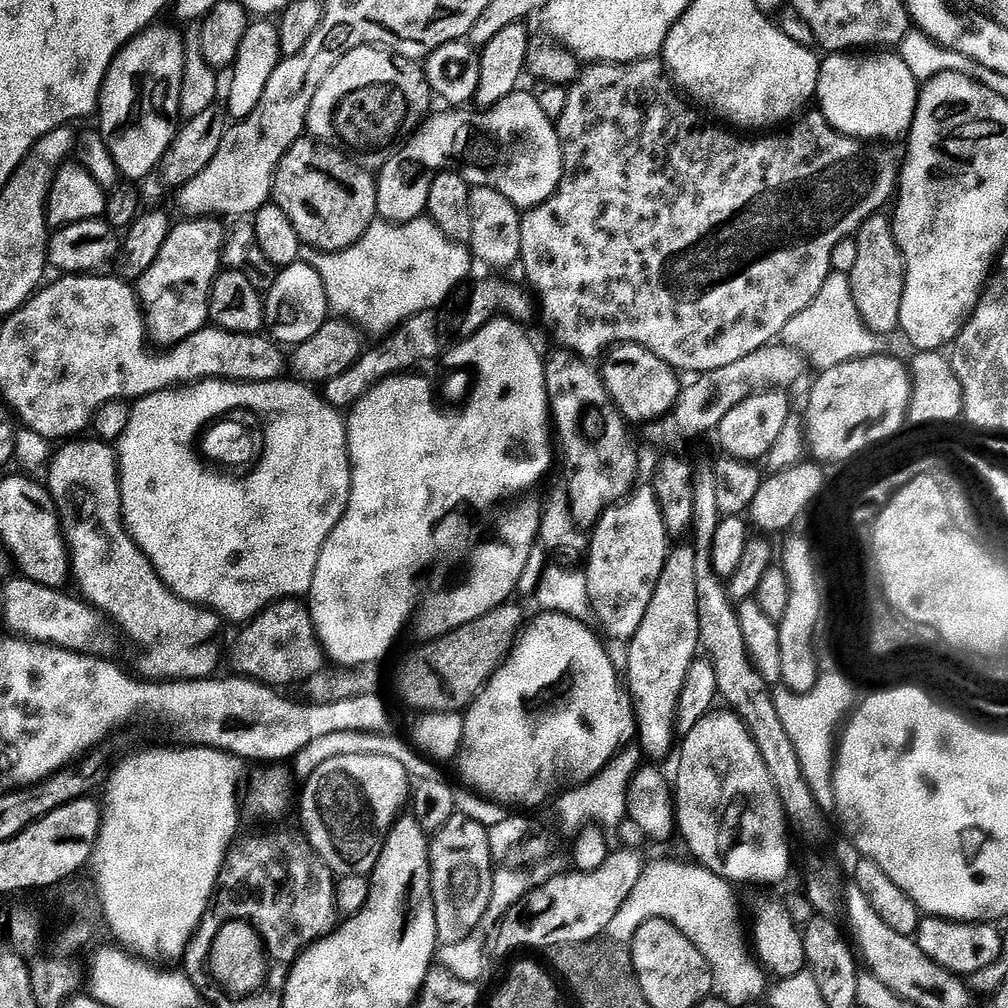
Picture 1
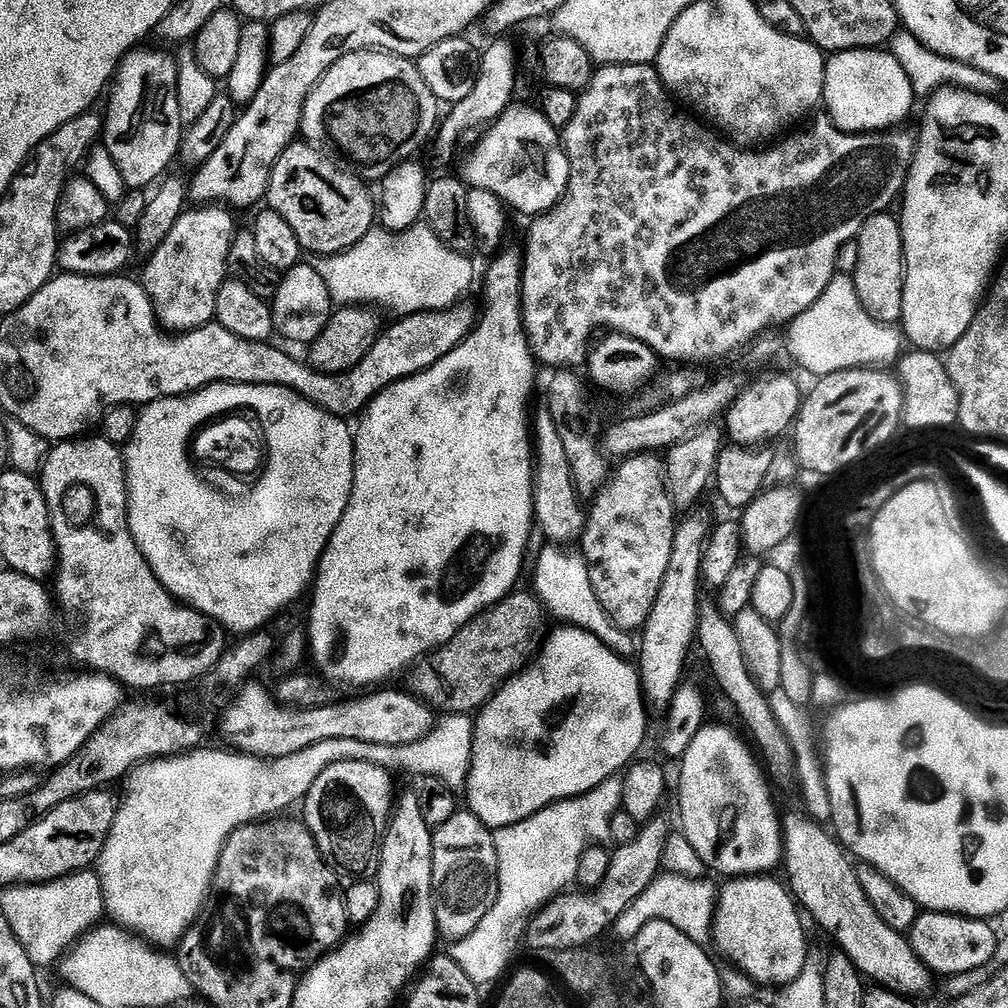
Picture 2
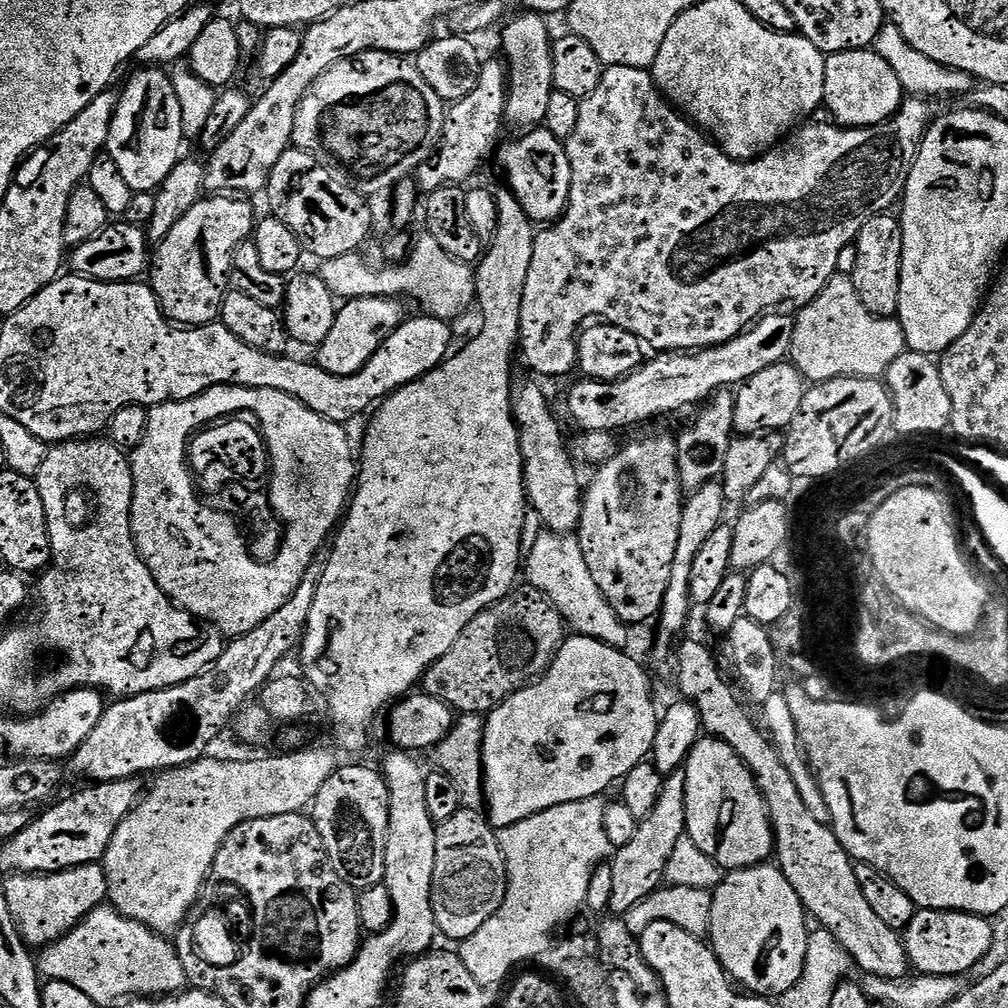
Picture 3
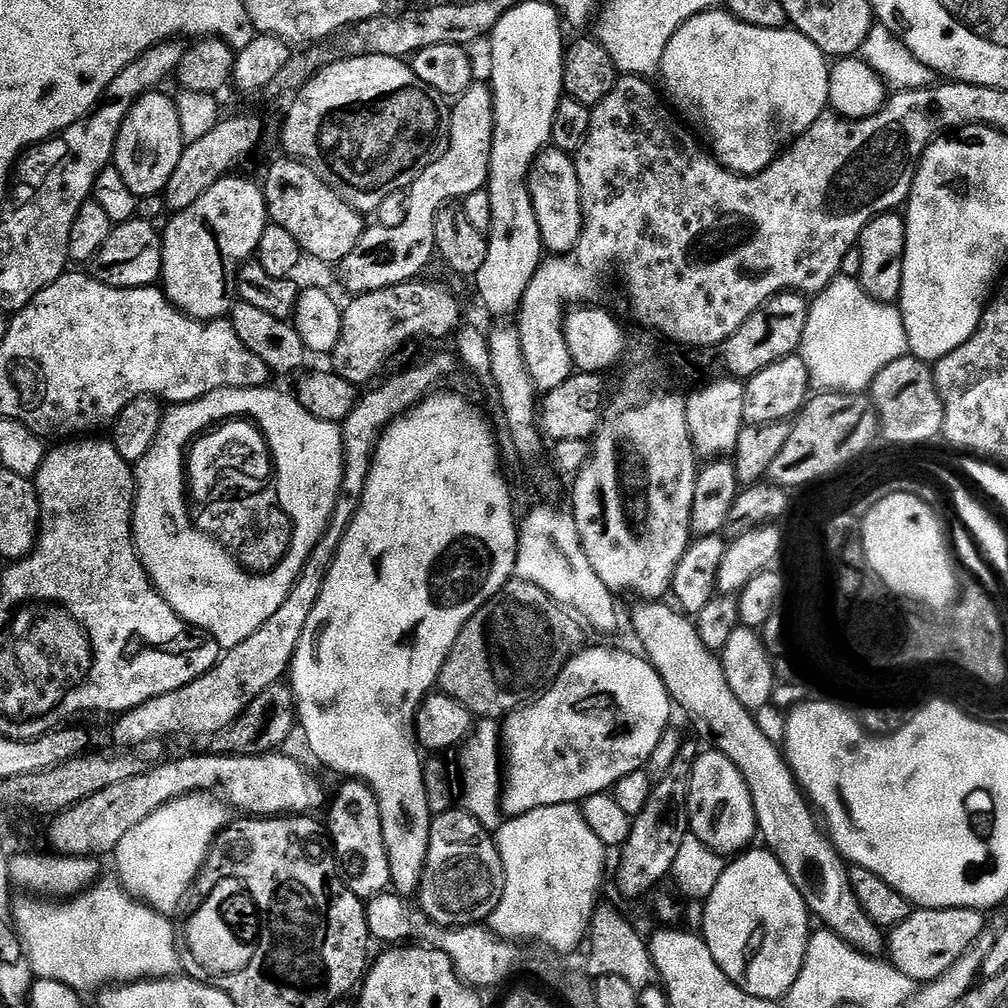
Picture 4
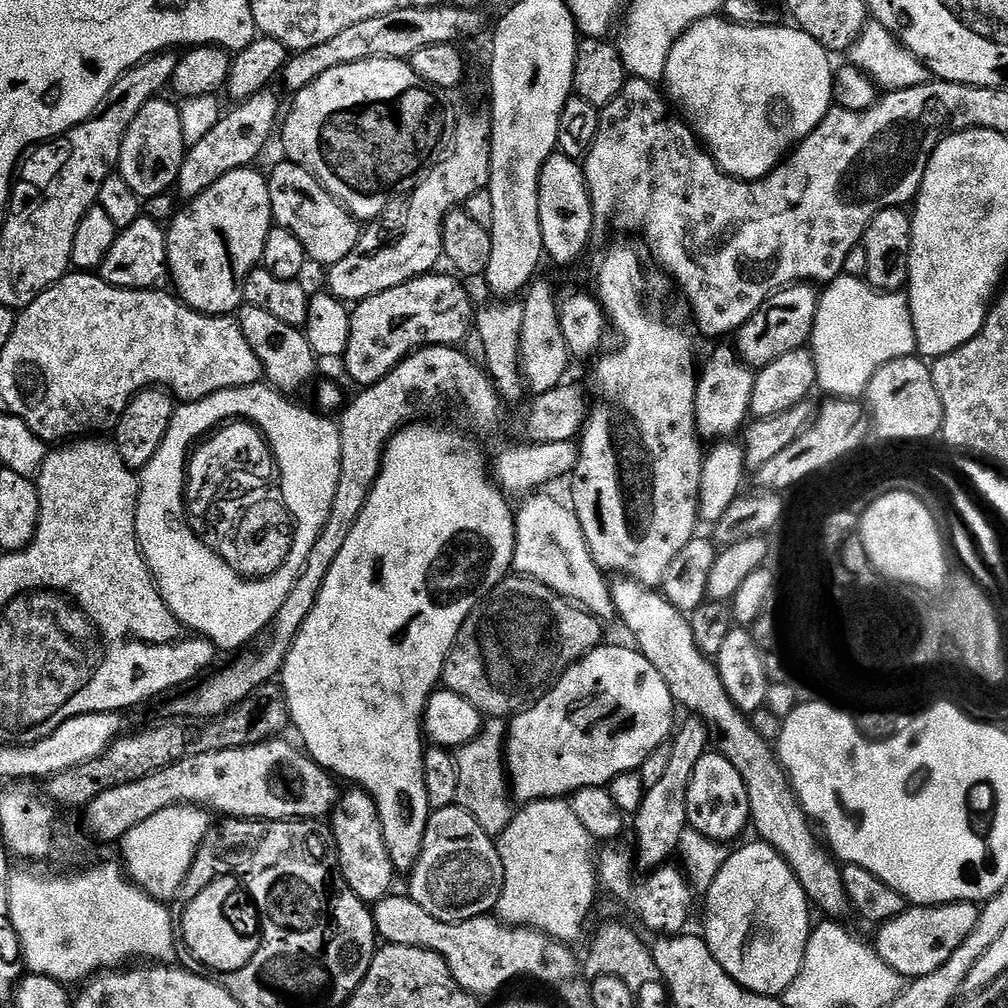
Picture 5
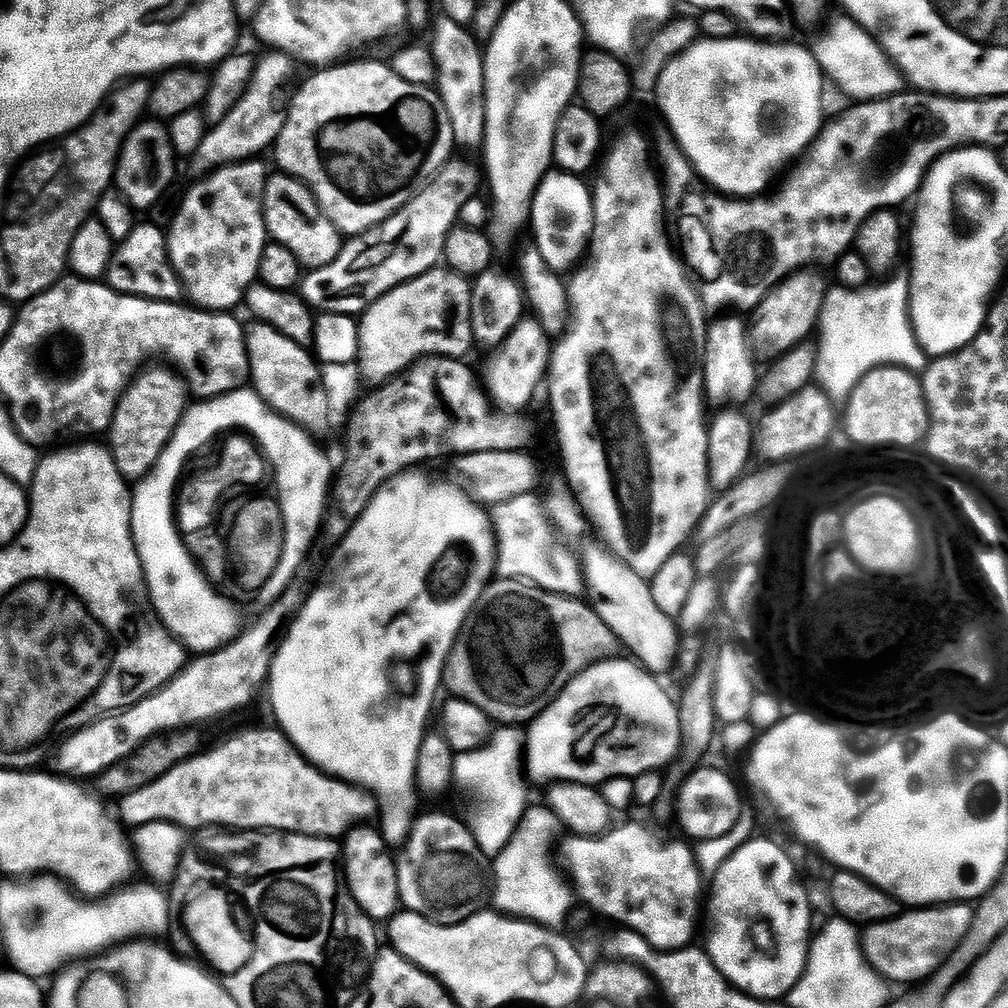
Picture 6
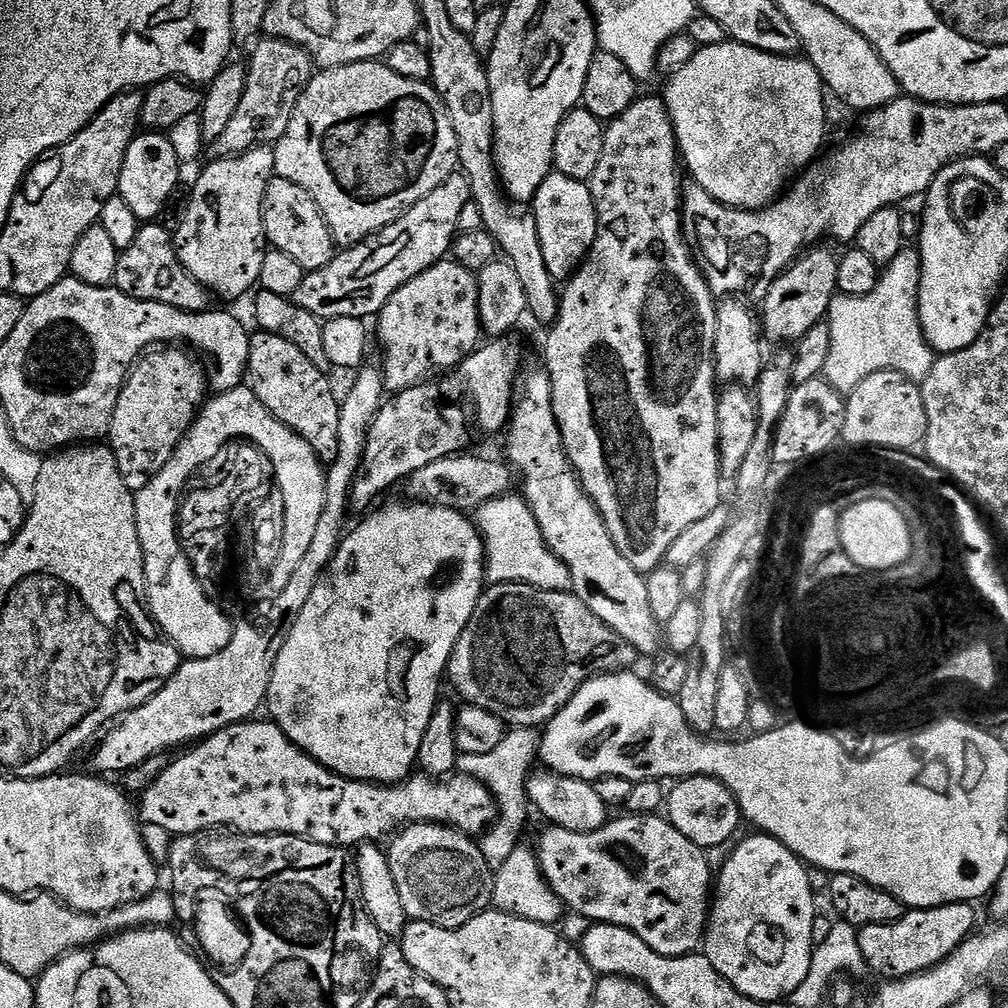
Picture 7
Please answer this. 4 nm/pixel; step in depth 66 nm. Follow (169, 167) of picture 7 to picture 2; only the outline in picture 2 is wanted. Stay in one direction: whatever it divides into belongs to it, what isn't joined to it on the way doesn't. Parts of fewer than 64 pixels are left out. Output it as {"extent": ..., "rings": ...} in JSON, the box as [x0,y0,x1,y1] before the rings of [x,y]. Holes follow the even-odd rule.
{"extent":[102,46,186,189],"rings":[[[148,46],[137,47],[120,61],[106,96],[108,116],[106,112],[103,117],[102,142],[110,150],[110,158],[114,158],[114,166],[122,170],[129,189],[155,185],[165,175],[163,172],[180,155],[180,142],[186,131],[182,114],[178,114],[177,57],[144,47]]]}

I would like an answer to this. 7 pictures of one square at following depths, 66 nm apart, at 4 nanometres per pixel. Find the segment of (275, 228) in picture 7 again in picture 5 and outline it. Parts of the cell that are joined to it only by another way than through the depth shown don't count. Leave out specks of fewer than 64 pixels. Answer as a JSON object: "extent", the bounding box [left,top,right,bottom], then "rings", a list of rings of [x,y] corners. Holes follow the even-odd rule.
{"extent":[268,162,362,266],"rings":[[[291,162],[283,163],[268,176],[275,227],[290,230],[290,234],[294,234],[294,238],[298,238],[298,242],[304,247],[304,252],[313,265],[331,266],[342,262],[342,258],[357,251],[362,240],[361,225],[305,168]]]}

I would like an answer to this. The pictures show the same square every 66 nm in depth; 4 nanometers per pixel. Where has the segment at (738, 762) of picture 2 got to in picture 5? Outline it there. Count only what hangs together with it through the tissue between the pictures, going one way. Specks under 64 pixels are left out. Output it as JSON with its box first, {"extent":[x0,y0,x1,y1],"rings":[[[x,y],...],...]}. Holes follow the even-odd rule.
{"extent":[688,750,751,840],"rings":[[[712,750],[703,755],[688,786],[688,823],[692,829],[701,832],[708,840],[736,840],[743,834],[744,827],[749,827],[751,814],[748,791],[738,770],[734,770],[732,763],[719,751]]]}

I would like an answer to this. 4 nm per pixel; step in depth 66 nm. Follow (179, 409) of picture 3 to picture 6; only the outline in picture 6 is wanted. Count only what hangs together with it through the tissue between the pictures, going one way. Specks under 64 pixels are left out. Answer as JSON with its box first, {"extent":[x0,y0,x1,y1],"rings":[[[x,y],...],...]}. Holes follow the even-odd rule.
{"extent":[132,390,334,654],"rings":[[[241,390],[228,392],[224,396],[216,396],[212,400],[196,402],[185,412],[180,419],[180,424],[174,430],[170,442],[165,446],[163,454],[152,471],[135,485],[132,498],[132,537],[138,550],[138,558],[144,567],[144,582],[148,589],[151,605],[159,617],[159,623],[163,624],[177,640],[181,641],[189,653],[203,654],[205,652],[217,652],[219,648],[225,648],[231,640],[235,640],[241,632],[236,628],[236,612],[212,596],[208,584],[200,580],[200,572],[192,568],[192,560],[184,556],[184,548],[180,548],[180,540],[176,540],[176,532],[172,532],[172,515],[170,515],[170,498],[172,497],[172,484],[180,472],[181,461],[188,456],[191,449],[196,448],[201,441],[207,440],[209,435],[216,432],[216,429],[226,428],[228,425],[245,424],[252,428],[264,441],[265,448],[272,453],[276,460],[276,467],[280,468],[280,487],[283,488],[284,512],[288,512],[288,556],[283,557],[284,580],[288,579],[288,572],[295,568],[298,572],[301,568],[296,565],[296,560],[301,560],[300,552],[307,548],[310,553],[313,551],[308,540],[317,543],[322,532],[322,525],[326,515],[326,509],[330,504],[330,489],[334,483],[334,464],[328,461],[328,456],[316,445],[317,437],[306,428],[301,428],[293,420],[287,420],[280,416],[270,407],[262,397],[254,390]]]}

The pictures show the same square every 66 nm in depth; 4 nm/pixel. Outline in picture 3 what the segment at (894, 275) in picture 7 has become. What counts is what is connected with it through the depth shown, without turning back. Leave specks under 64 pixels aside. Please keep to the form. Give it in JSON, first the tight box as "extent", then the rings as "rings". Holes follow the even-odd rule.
{"extent":[791,274,906,382],"rings":[[[837,274],[831,282],[817,294],[809,304],[799,309],[800,316],[795,317],[796,325],[792,335],[791,363],[804,376],[805,381],[821,382],[838,379],[840,376],[883,377],[888,367],[906,351],[904,331],[900,328],[899,319],[885,318],[870,314],[858,298],[852,285],[851,275]]]}

